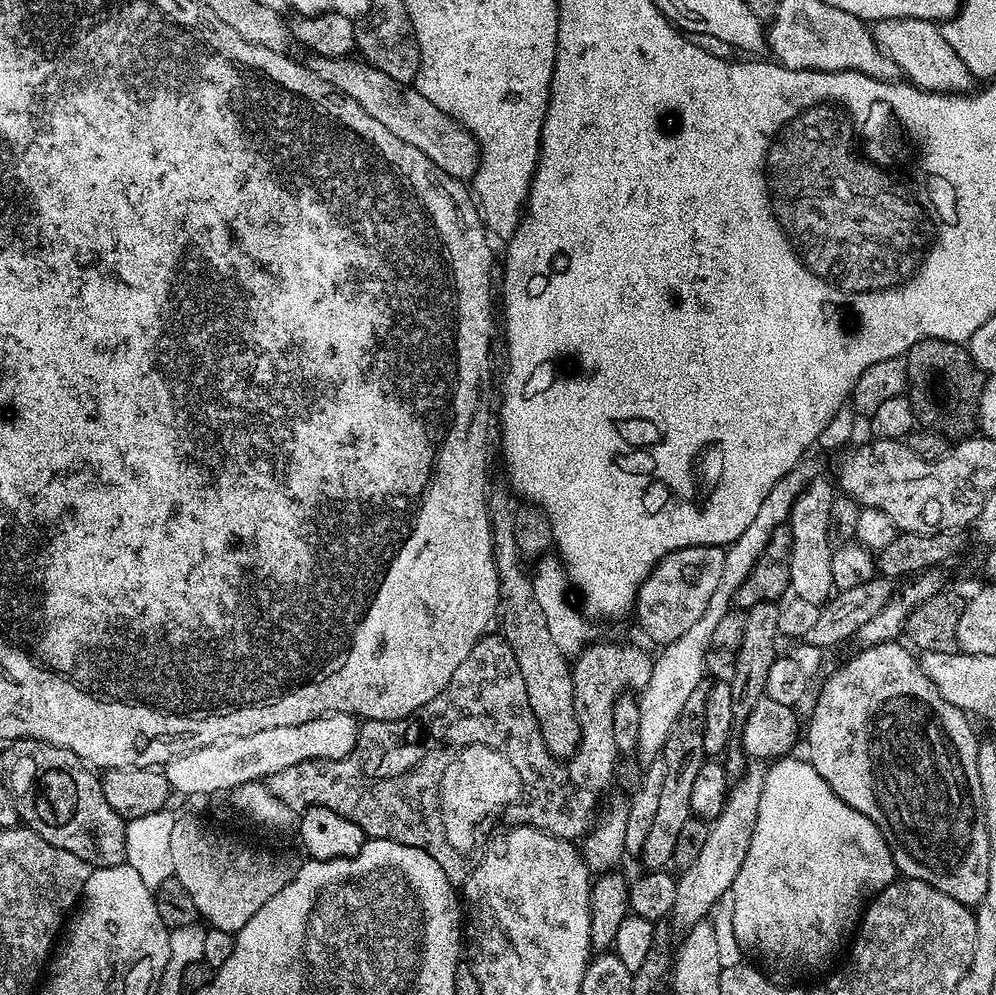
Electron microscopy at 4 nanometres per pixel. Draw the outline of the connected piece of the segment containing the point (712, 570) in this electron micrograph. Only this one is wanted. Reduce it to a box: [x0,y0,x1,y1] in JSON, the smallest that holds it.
[634,544,725,646]

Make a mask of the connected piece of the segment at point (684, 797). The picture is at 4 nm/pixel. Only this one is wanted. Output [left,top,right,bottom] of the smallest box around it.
[638,683,709,870]

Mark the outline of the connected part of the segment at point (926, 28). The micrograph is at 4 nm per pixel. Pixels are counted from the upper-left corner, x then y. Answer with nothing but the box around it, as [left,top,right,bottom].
[871,20,974,94]

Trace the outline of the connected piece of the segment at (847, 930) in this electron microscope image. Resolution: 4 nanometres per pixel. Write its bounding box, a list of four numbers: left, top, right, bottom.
[732,759,898,972]

